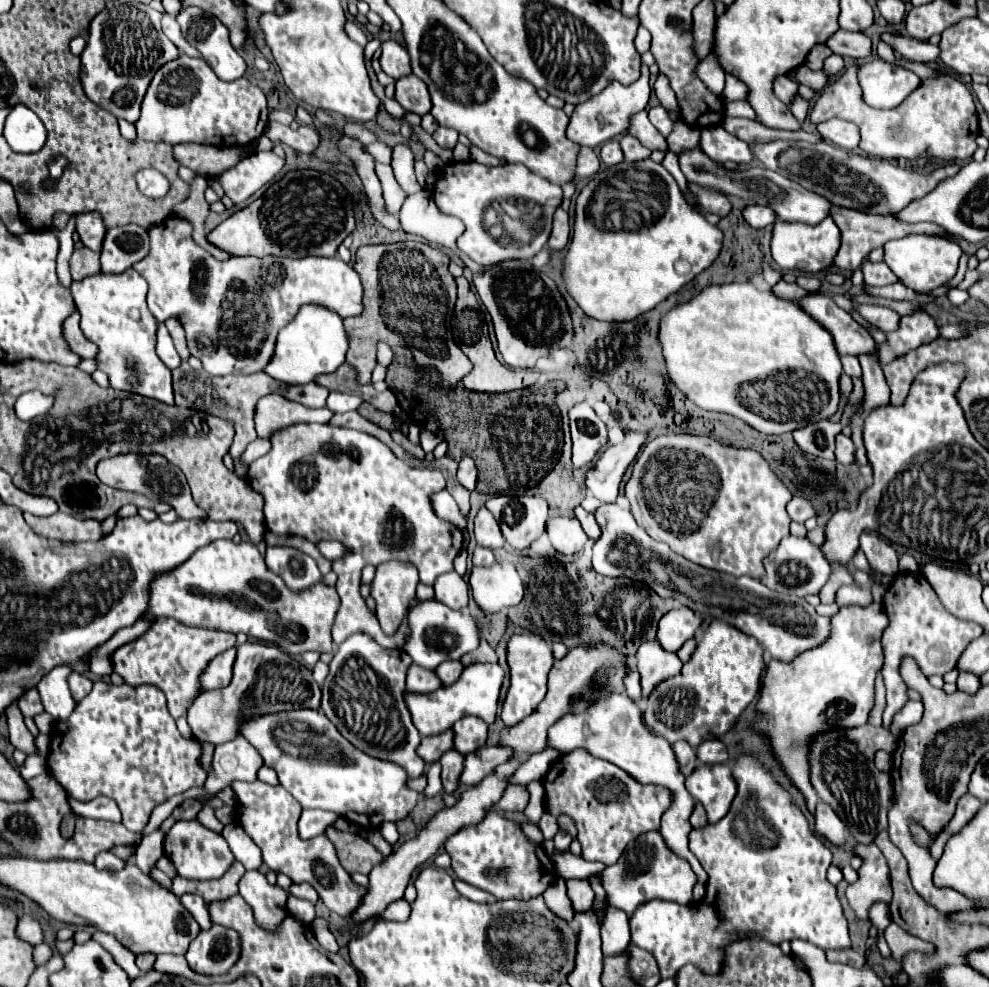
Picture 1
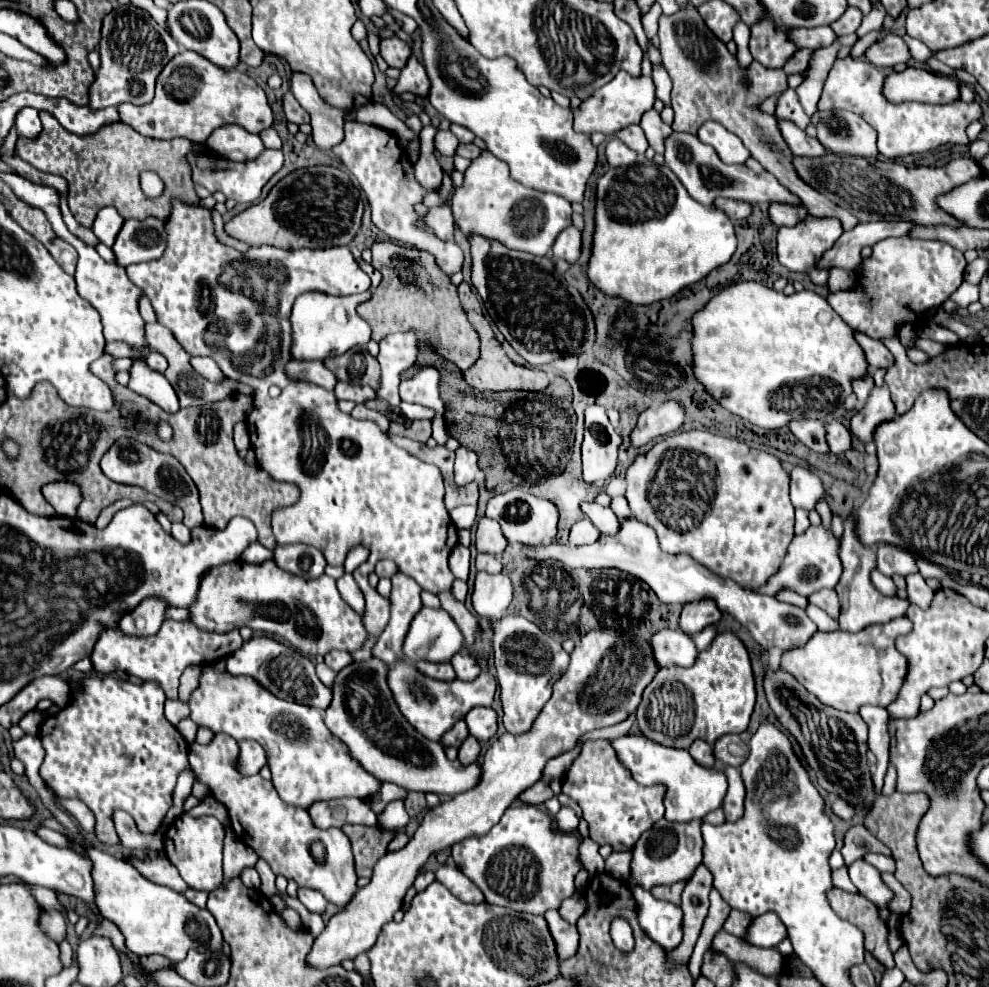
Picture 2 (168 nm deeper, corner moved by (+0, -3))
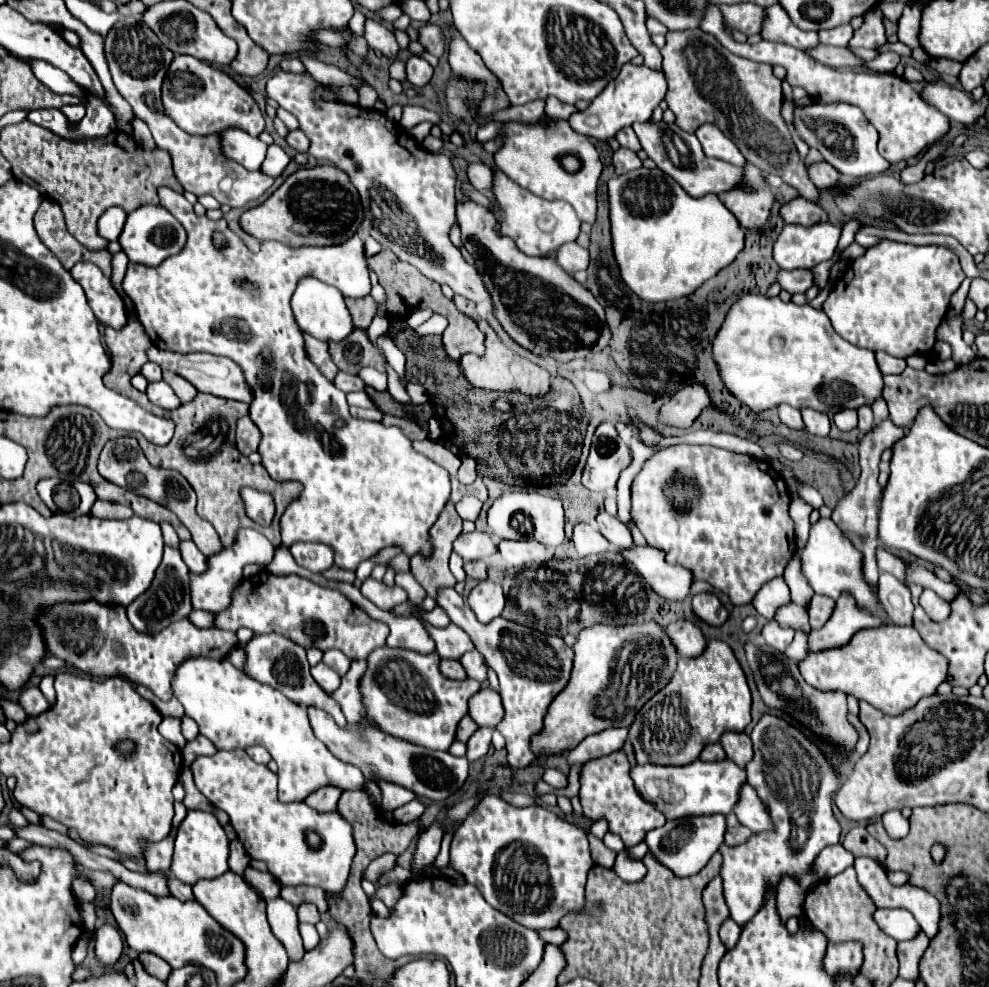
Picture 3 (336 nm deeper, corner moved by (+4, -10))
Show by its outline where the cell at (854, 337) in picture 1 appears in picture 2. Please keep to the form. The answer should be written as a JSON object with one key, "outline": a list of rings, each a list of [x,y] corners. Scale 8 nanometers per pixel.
{"outline":[[[856,333],[854,337],[860,343],[860,347],[864,349],[866,357],[868,357],[868,365],[872,369],[880,369],[880,367],[888,369],[888,367],[892,367],[894,355],[886,349],[886,345],[882,341],[876,341],[876,339],[872,339],[872,337],[864,335],[864,333]]]}

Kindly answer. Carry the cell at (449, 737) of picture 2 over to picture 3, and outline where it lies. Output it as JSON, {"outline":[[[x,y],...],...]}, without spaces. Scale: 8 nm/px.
{"outline":[[[464,718],[460,724],[458,724],[458,730],[456,730],[456,740],[458,742],[466,742],[474,732],[478,730],[478,726],[474,722],[470,722],[470,718]]]}

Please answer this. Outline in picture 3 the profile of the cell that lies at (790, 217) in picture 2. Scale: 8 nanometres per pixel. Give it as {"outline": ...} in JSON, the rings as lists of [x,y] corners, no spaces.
{"outline":[[[794,198],[790,202],[786,202],[782,208],[780,208],[780,216],[786,224],[800,224],[800,226],[814,226],[814,224],[820,224],[820,222],[826,222],[826,212],[804,200],[804,198]]]}

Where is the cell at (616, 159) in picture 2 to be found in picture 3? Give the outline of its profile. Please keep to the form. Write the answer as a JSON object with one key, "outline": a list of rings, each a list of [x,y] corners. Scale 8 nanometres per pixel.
{"outline":[[[618,148],[612,156],[612,166],[616,170],[616,174],[624,174],[628,170],[634,170],[634,168],[642,168],[642,160],[628,148]]]}

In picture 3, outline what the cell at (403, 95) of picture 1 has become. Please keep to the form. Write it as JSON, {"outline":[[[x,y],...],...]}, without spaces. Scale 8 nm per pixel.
{"outline":[[[410,56],[406,62],[406,80],[414,88],[422,88],[430,82],[430,78],[432,78],[432,66],[418,56]]]}

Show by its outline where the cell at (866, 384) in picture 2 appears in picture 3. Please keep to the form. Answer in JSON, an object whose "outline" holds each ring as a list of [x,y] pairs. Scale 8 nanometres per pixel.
{"outline":[[[864,404],[864,406],[858,408],[858,428],[860,428],[862,432],[868,432],[868,430],[872,430],[872,426],[874,426],[872,410],[870,410],[868,404]]]}

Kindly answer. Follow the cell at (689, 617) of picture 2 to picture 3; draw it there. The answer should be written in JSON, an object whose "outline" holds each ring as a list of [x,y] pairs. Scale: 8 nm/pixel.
{"outline":[[[696,594],[692,598],[692,610],[708,626],[720,626],[728,618],[726,608],[712,594]]]}

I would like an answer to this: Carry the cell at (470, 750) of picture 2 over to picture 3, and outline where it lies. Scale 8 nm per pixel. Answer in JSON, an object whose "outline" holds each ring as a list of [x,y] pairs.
{"outline":[[[476,730],[470,740],[466,742],[468,750],[466,750],[466,760],[468,762],[474,762],[478,758],[482,758],[488,748],[490,748],[490,742],[492,742],[492,730]]]}

